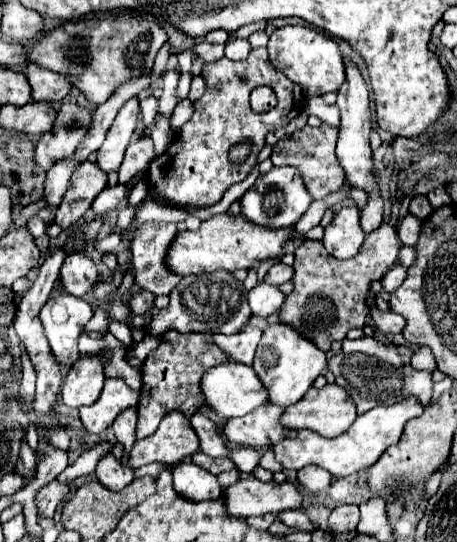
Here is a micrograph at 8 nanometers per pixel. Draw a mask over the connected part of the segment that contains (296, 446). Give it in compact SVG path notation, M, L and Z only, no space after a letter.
M409 395L407 399L403 399L399 403L393 403L389 407L375 407L373 411L359 415L345 433L341 433L339 437L333 437L333 439L321 437L309 429L301 429L295 439L283 439L281 443L277 443L273 447L275 459L285 469L299 471L305 465L317 465L317 467L329 471L333 477L349 477L353 473L369 469L383 455L385 449L389 449L391 445L397 445L405 423L413 417L419 417L421 413L423 413L423 405L417 403L417 399L413 395Z

